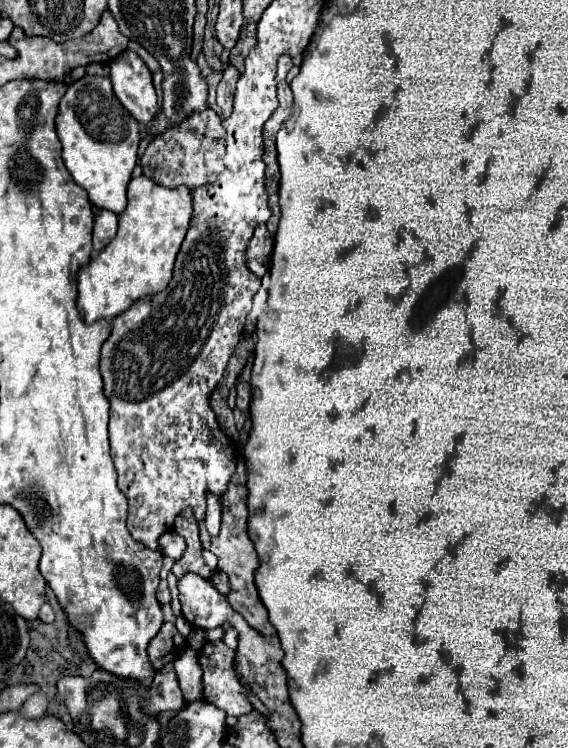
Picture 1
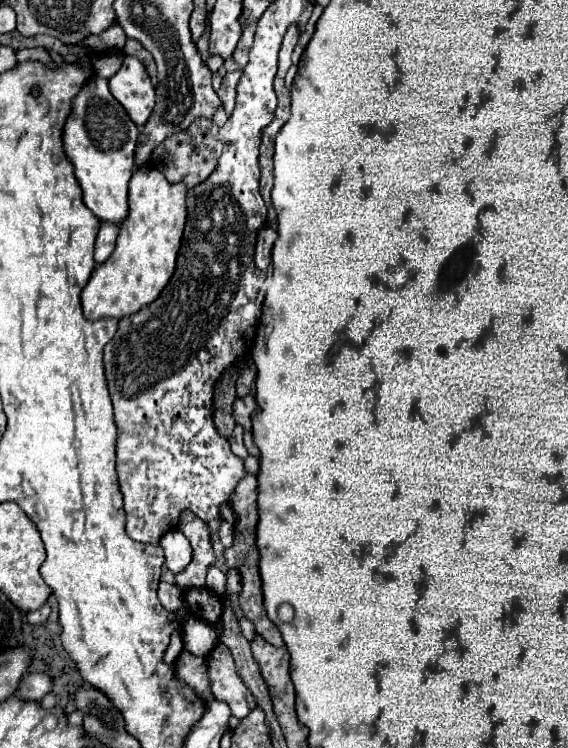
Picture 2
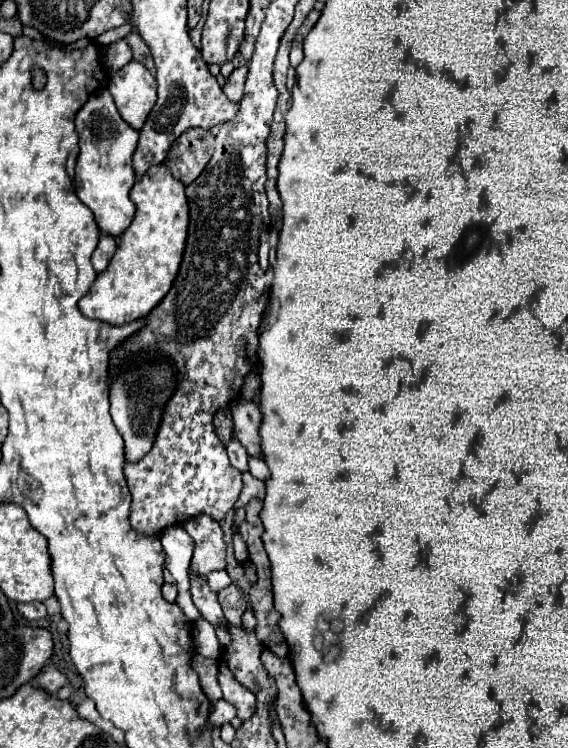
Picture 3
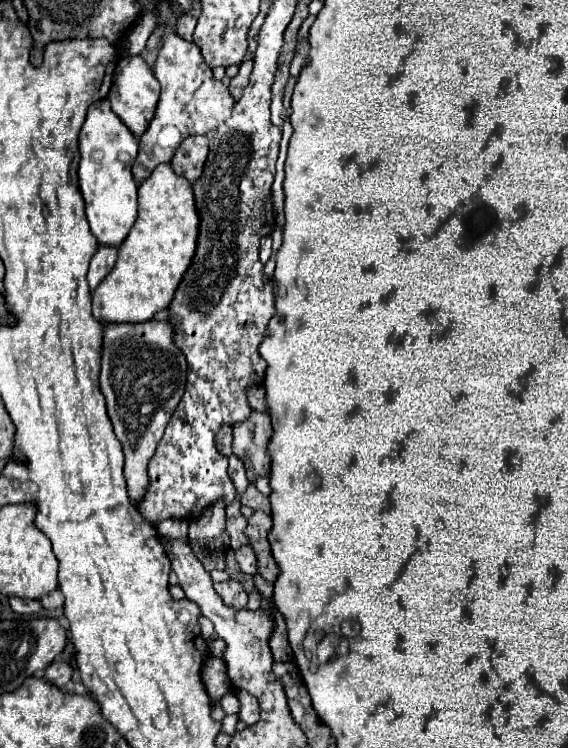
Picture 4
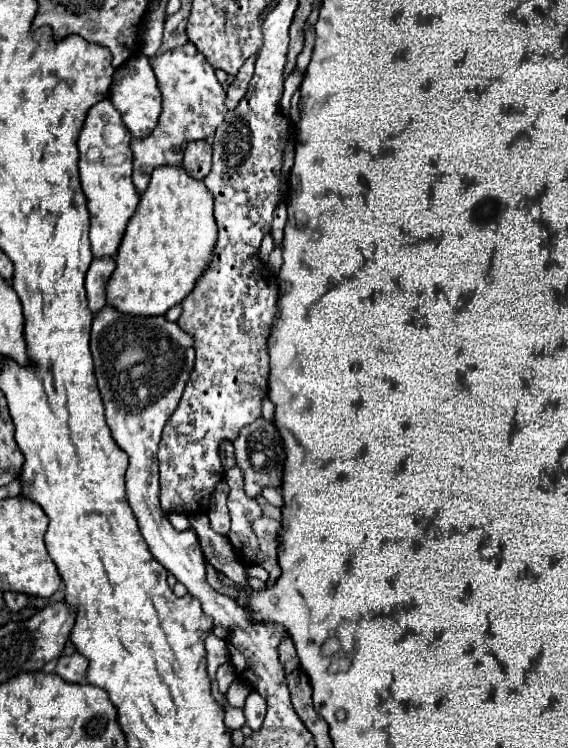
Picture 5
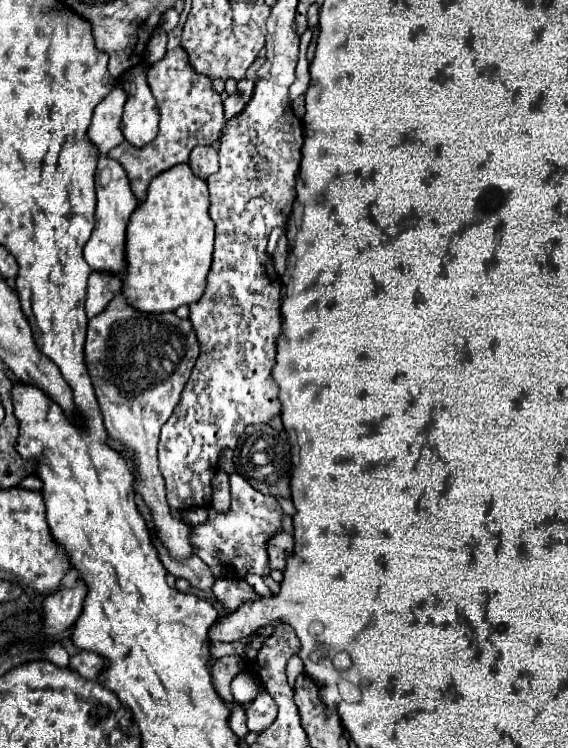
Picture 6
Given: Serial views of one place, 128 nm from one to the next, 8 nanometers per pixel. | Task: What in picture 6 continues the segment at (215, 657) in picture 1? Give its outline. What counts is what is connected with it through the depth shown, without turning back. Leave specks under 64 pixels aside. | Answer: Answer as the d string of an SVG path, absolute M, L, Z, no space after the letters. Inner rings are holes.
M260 692L256 700L252 700L246 706L246 716L248 716L248 730L250 732L264 732L276 718L276 702L270 698L268 692Z

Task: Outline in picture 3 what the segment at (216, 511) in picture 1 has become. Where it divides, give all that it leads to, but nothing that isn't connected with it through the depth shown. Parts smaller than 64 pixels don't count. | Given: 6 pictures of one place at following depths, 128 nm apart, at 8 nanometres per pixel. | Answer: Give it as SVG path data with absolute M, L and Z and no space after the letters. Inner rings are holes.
M234 534L234 536L232 536L232 546L234 546L234 556L236 556L236 560L238 560L238 562L246 562L246 560L248 560L248 548L246 548L246 544L244 544L244 540L242 540L240 534Z

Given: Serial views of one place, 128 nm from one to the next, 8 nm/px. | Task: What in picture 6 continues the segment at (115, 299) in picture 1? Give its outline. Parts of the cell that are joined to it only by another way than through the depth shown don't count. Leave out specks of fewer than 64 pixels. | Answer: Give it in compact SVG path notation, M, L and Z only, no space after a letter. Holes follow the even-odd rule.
M188 164L158 174L148 196L130 216L126 230L126 270L122 294L140 312L174 312L182 304L196 302L204 292L212 262L214 224L208 216L206 182L192 174Z

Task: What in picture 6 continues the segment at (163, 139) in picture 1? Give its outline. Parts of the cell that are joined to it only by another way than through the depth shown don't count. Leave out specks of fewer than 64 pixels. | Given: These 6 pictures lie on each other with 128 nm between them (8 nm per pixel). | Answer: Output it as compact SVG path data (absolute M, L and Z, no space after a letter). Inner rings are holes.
M196 146L190 152L190 162L188 166L192 168L192 172L206 180L210 174L214 174L218 170L218 152L212 146Z

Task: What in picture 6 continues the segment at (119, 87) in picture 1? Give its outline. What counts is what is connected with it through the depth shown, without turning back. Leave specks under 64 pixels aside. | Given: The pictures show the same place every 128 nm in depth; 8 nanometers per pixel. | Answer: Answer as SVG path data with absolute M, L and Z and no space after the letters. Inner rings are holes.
M146 62L126 70L118 84L128 94L122 114L122 134L132 146L146 146L158 134L160 112L146 80Z

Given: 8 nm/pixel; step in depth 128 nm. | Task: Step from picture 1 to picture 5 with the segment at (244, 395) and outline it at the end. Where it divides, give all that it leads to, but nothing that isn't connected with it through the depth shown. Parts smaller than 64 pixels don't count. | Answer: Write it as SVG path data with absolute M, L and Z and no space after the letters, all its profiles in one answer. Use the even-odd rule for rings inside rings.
M258 418L252 424L244 426L238 438L234 440L234 450L236 450L236 464L244 472L244 490L250 498L258 496L264 486L274 486L274 488L280 486L282 468L284 468L284 448L272 422Z

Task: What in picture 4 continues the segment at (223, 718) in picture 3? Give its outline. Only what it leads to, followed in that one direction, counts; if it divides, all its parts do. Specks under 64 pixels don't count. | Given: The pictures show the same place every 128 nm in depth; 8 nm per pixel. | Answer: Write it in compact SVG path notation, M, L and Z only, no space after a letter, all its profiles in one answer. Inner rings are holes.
M228 692L222 700L220 700L220 706L222 706L222 710L230 716L230 714L238 714L238 700L236 700L236 696L234 696L234 692Z

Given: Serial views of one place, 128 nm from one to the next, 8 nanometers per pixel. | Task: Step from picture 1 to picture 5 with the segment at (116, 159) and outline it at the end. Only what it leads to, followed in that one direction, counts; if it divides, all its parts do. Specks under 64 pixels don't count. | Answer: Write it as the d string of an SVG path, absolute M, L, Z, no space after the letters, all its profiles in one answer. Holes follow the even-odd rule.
M110 100L96 102L86 116L78 138L80 150L80 180L88 198L90 212L90 242L94 258L116 256L128 220L138 206L138 192L132 184L132 150L130 132L126 130L120 114L112 108ZM110 158L124 158L120 164L108 164Z

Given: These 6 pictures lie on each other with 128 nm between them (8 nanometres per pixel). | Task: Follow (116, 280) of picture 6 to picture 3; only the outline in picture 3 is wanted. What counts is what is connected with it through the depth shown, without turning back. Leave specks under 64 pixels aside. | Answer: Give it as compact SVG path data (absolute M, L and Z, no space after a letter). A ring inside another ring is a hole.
M102 234L94 254L92 254L92 264L96 272L102 272L108 266L108 260L112 258L112 252L116 250L116 238L112 238L110 234Z

